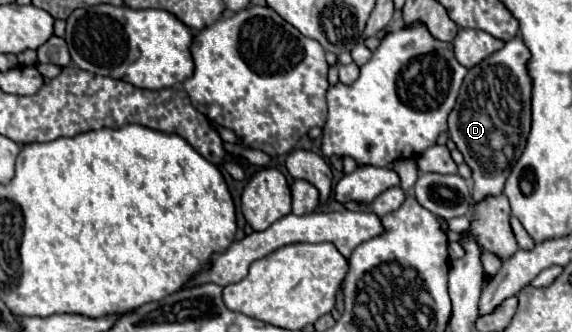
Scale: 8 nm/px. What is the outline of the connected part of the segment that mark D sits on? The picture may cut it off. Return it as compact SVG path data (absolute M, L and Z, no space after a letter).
M516 35L514 39L506 41L502 49L468 69L468 75L460 87L458 101L448 115L448 135L472 171L474 205L504 191L506 177L522 155L524 143L528 139L532 85L528 83L526 63L528 49Z

